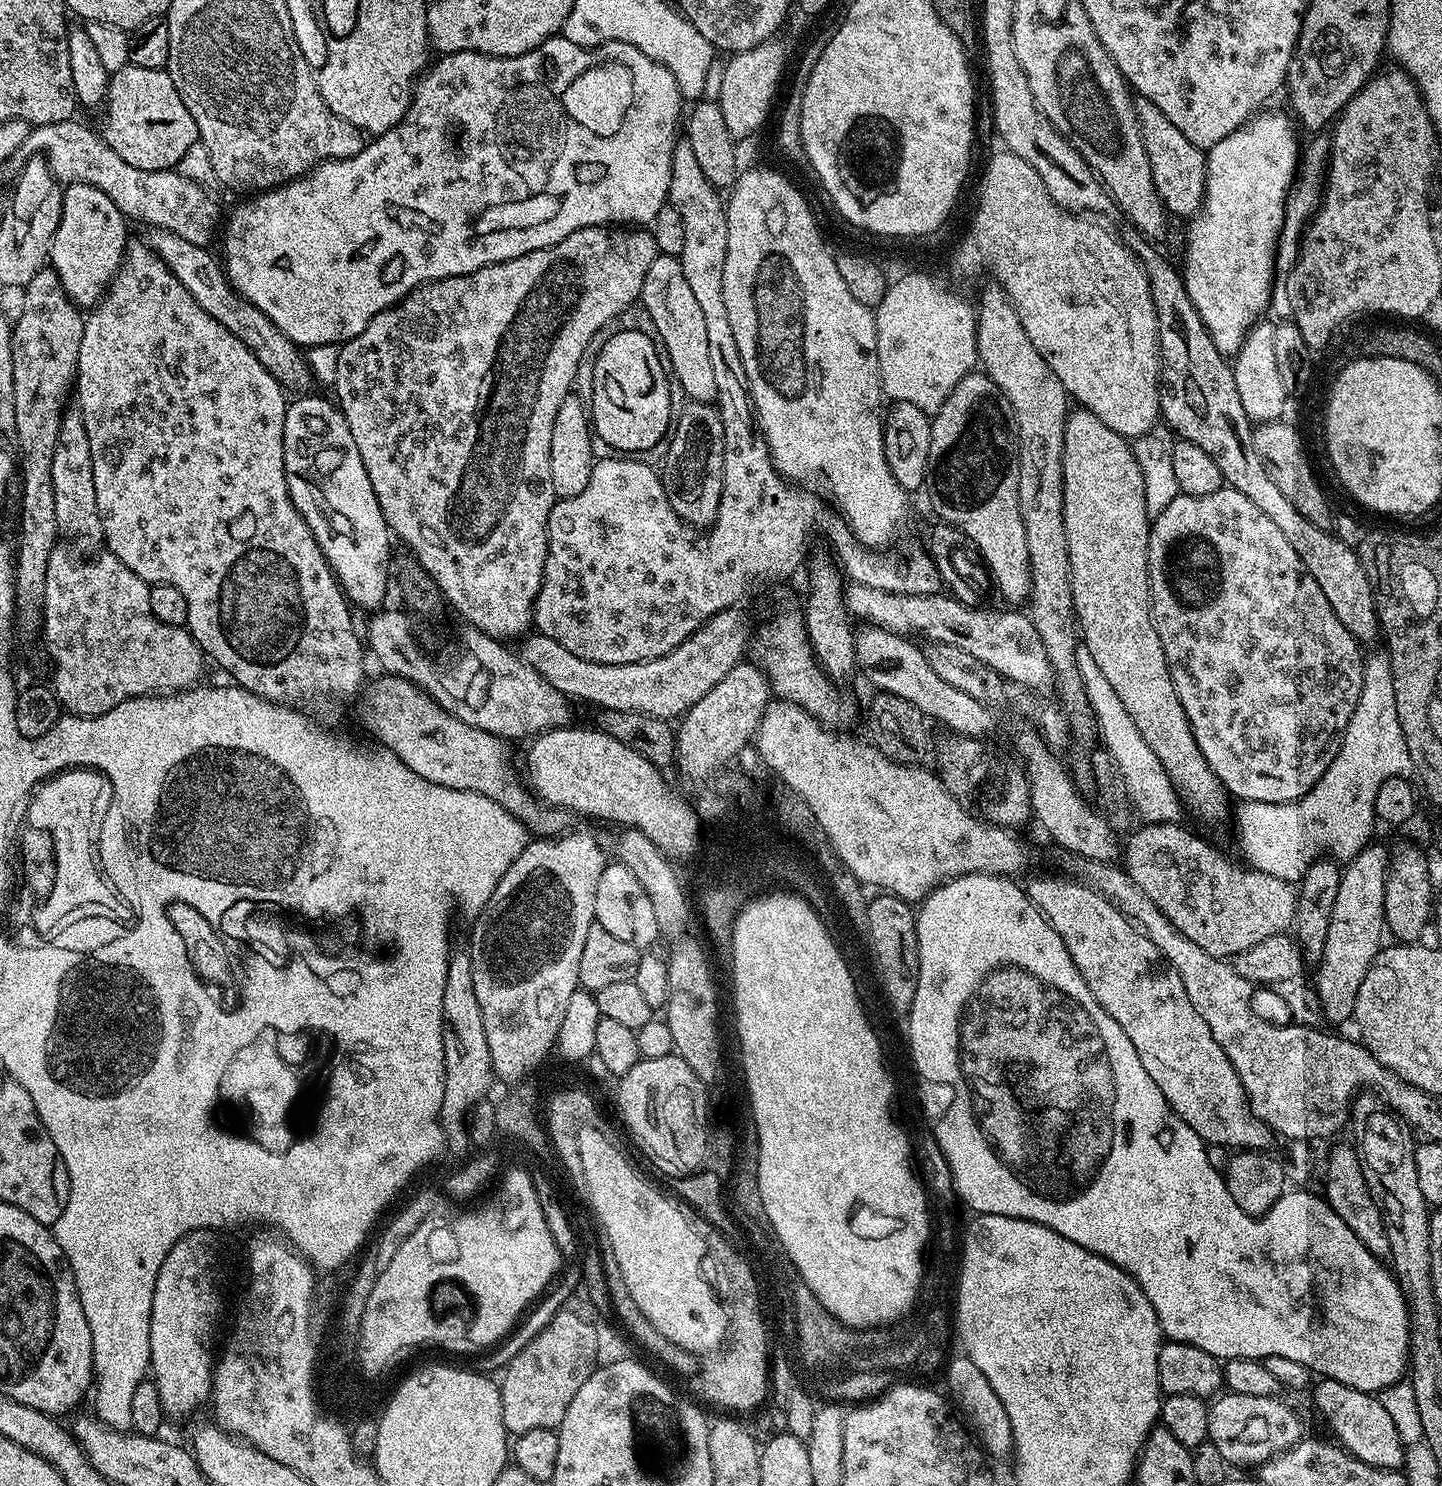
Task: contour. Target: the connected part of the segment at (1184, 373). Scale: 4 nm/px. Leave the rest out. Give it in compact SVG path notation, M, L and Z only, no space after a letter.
M1139 235L1127 237L1126 243L1144 268L1158 322L1160 414L1163 423L1179 439L1194 442L1194 446L1206 450L1206 454L1214 458L1218 470L1222 470L1225 485L1238 490L1238 494L1246 494L1246 498L1250 498L1250 502L1254 502L1270 522L1278 525L1286 542L1298 550L1298 558L1302 558L1314 582L1322 586L1322 594L1326 594L1326 602L1330 602L1334 614L1338 614L1338 622L1342 622L1357 641L1365 642L1375 636L1377 639L1376 598L1359 555L1351 543L1341 540L1331 531L1314 526L1310 518L1298 514L1294 502L1285 498L1282 490L1270 482L1270 474L1266 474L1266 466L1262 466L1262 458L1258 458L1254 450L1253 425L1246 410L1242 410L1242 398L1238 398L1231 363L1214 346L1214 338L1210 338L1202 318L1198 318L1198 310L1194 310L1194 304L1186 294L1183 275L1177 269L1175 272L1163 254L1155 252L1152 249L1155 247Z

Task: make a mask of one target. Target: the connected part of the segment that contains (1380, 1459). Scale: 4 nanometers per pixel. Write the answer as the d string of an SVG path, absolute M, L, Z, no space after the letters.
M1320 1378L1311 1385L1311 1396L1317 1414L1324 1419L1325 1426L1336 1435L1333 1436L1335 1443L1345 1452L1382 1470L1400 1470L1405 1467L1403 1464L1406 1446L1402 1438L1398 1438L1398 1429L1379 1395L1354 1390L1354 1386L1346 1386L1337 1380Z

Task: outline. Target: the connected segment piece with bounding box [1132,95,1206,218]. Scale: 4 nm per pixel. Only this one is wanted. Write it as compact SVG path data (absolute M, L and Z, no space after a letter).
M1137 95L1132 101L1132 109L1142 136L1146 158L1150 160L1154 190L1160 195L1165 209L1173 217L1195 216L1201 200L1204 199L1205 153L1194 146L1194 142L1190 142L1190 138L1186 138L1186 134L1182 134L1182 130L1178 130L1178 126L1174 126L1174 122L1170 122L1170 118L1166 118L1166 114L1162 114L1162 110L1158 110L1158 106L1154 106L1154 102L1150 102L1145 96Z

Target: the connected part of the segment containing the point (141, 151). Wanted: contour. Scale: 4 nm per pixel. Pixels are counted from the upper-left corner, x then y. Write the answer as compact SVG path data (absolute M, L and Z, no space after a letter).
M129 66L111 73L103 112L104 140L122 162L138 166L138 170L166 172L175 169L182 154L198 143L196 123L190 118L190 110L186 110L182 98L178 98L178 90L174 90L174 82L167 71L159 68L146 70Z

